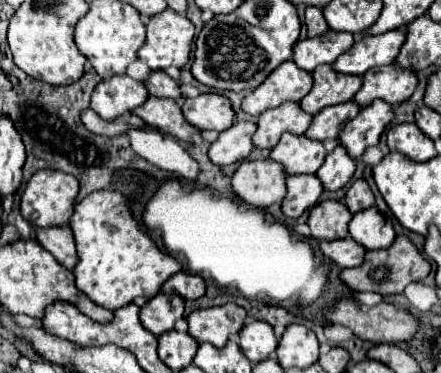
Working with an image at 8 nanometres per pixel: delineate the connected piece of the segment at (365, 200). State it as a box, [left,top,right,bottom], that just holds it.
[345,178,375,214]

